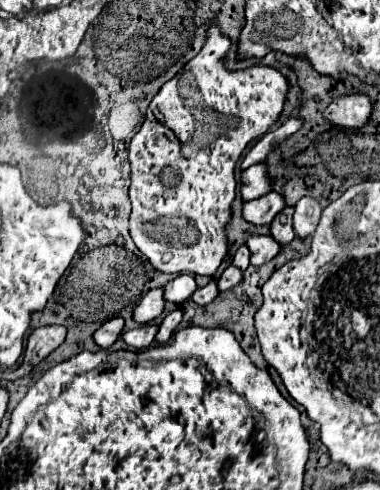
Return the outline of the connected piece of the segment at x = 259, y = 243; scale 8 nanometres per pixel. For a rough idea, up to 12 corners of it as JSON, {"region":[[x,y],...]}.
{"region":[[252,236],[250,264],[272,260],[280,250],[270,236]]}

